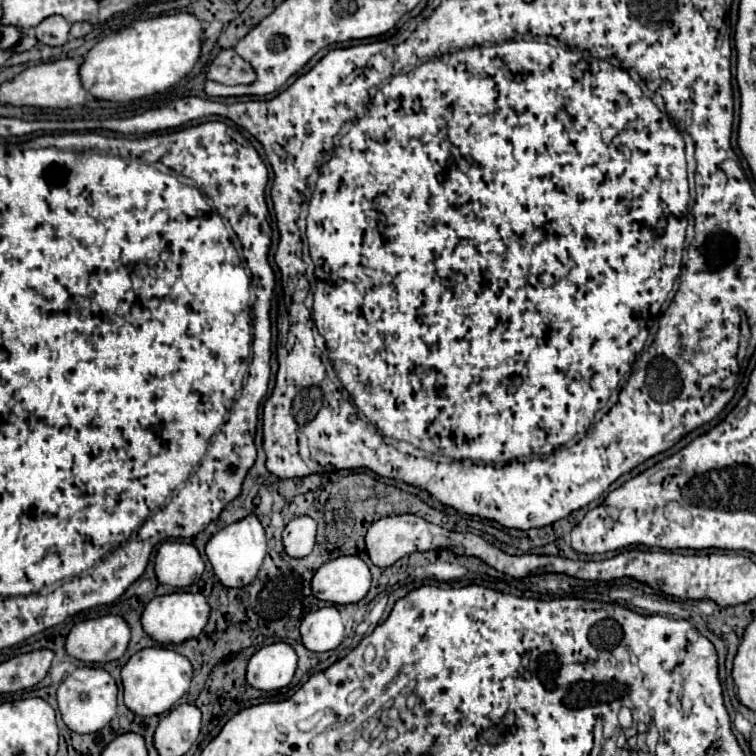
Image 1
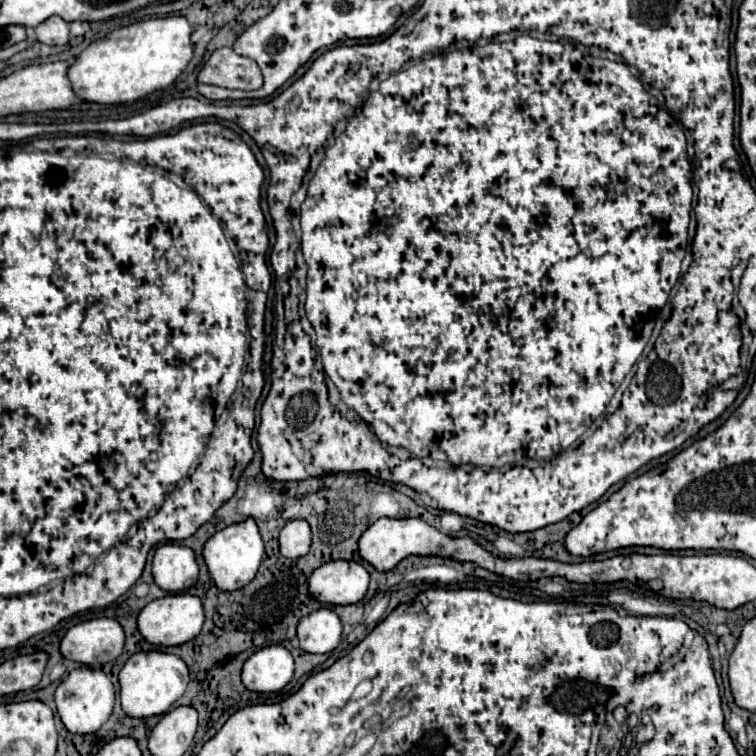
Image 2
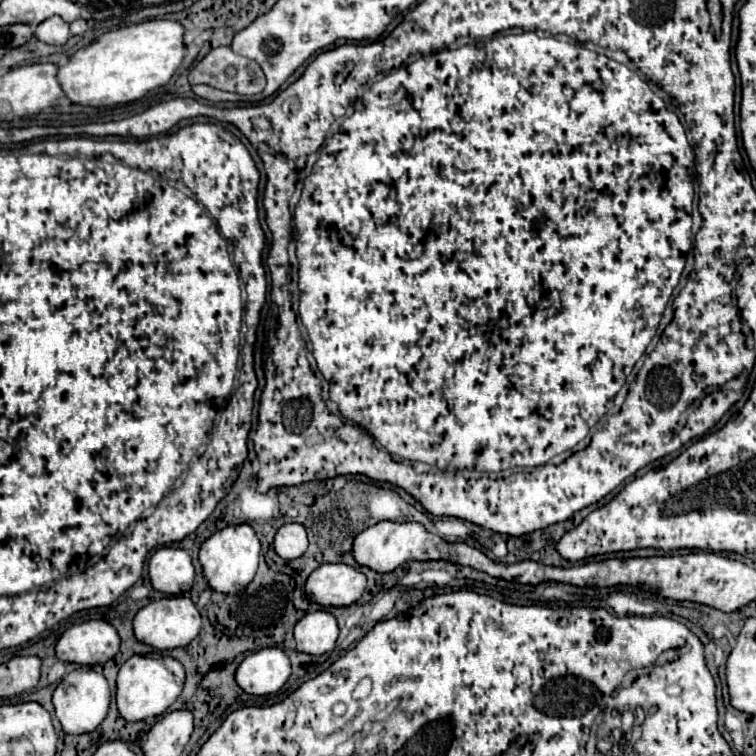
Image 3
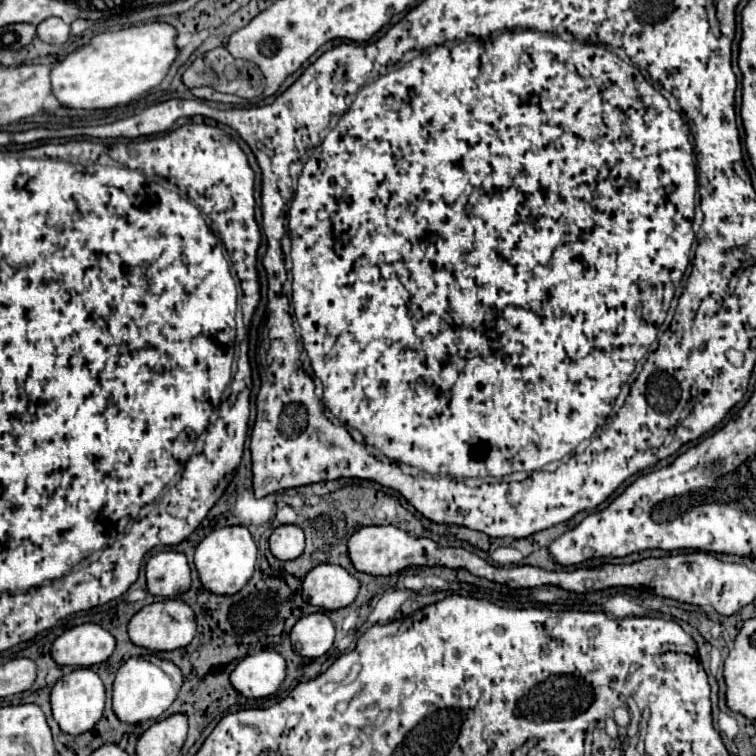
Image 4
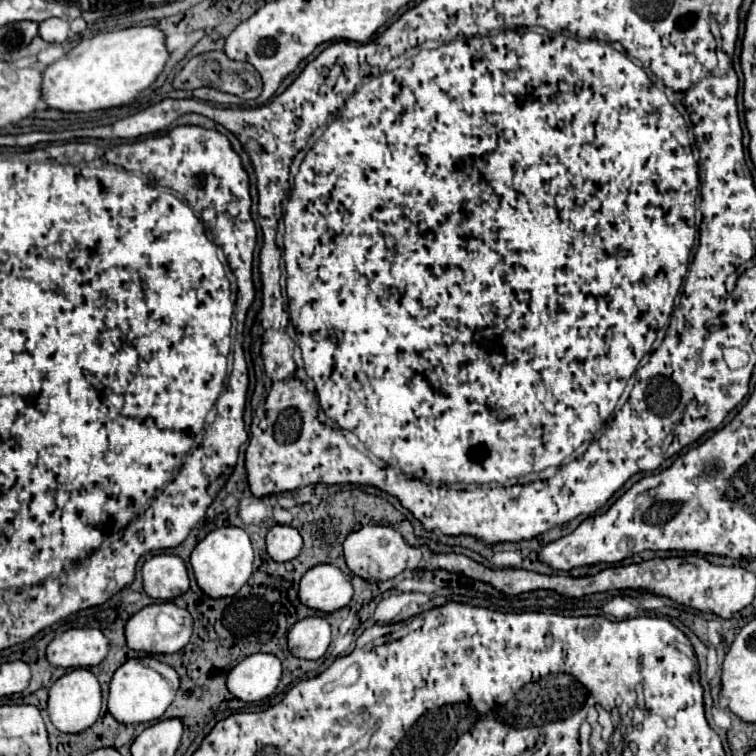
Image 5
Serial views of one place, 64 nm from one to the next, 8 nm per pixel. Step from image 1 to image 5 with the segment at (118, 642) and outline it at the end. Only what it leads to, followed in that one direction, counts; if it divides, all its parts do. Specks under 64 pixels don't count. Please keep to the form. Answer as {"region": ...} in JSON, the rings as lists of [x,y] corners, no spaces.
{"region":[[[72,628],[48,644],[46,658],[52,666],[90,668],[100,664],[108,650],[110,642],[98,628]]]}

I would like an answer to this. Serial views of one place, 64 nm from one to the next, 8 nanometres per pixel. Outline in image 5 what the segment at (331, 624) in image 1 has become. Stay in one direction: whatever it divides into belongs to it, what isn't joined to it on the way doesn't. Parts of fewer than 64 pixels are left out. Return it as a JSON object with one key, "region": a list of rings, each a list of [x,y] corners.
{"region":[[[310,616],[296,622],[288,632],[288,648],[294,656],[316,660],[330,644],[330,624],[324,616]]]}

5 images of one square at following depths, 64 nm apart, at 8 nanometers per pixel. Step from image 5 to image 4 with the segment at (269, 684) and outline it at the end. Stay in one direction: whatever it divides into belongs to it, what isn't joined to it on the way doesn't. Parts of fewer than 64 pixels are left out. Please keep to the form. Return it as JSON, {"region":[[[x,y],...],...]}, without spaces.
{"region":[[[276,650],[246,656],[230,674],[232,686],[246,698],[274,694],[286,678],[286,660]]]}

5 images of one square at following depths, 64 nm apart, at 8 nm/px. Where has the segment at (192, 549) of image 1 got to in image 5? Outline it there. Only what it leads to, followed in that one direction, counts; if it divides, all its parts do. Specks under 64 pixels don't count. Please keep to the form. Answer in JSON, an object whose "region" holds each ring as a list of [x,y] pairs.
{"region":[[[156,554],[142,566],[144,590],[158,600],[170,600],[184,594],[190,588],[188,570],[180,556]]]}

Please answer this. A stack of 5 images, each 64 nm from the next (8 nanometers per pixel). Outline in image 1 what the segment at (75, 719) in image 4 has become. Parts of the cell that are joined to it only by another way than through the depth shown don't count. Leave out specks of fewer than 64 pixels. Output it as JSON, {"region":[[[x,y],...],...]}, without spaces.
{"region":[[[82,666],[76,668],[58,688],[58,708],[62,714],[64,724],[78,734],[98,732],[102,730],[116,714],[116,698],[118,698],[118,686],[114,678],[102,670],[102,668],[90,668]]]}

